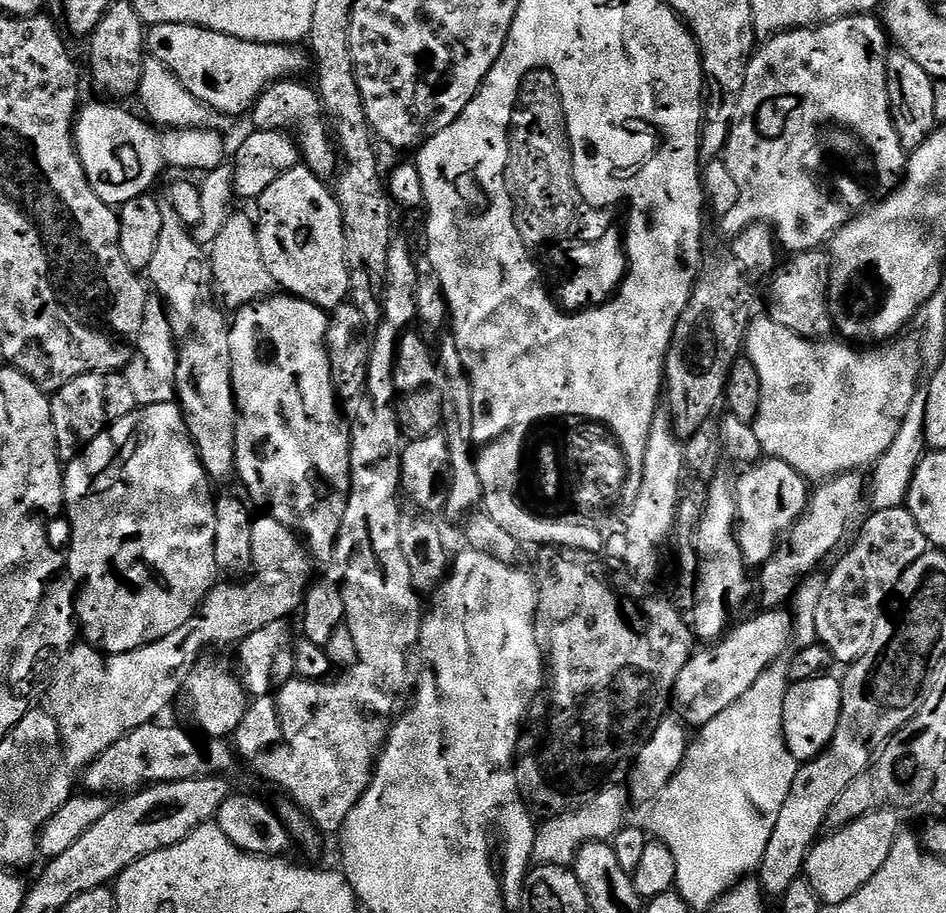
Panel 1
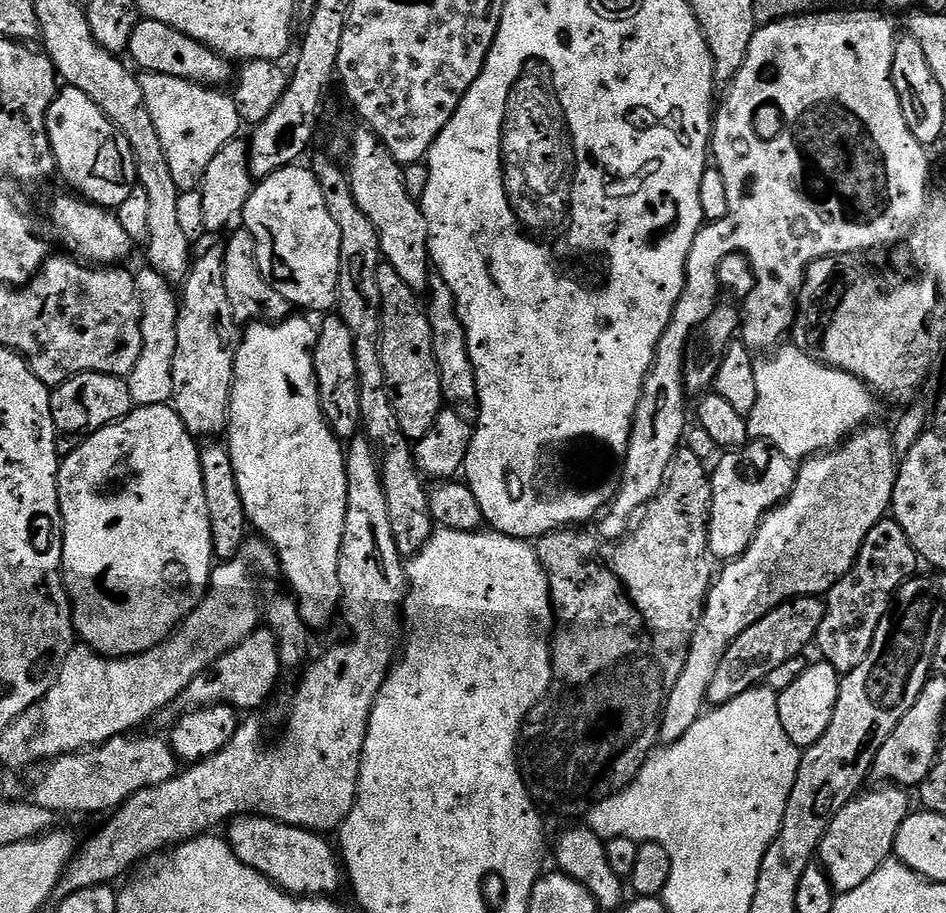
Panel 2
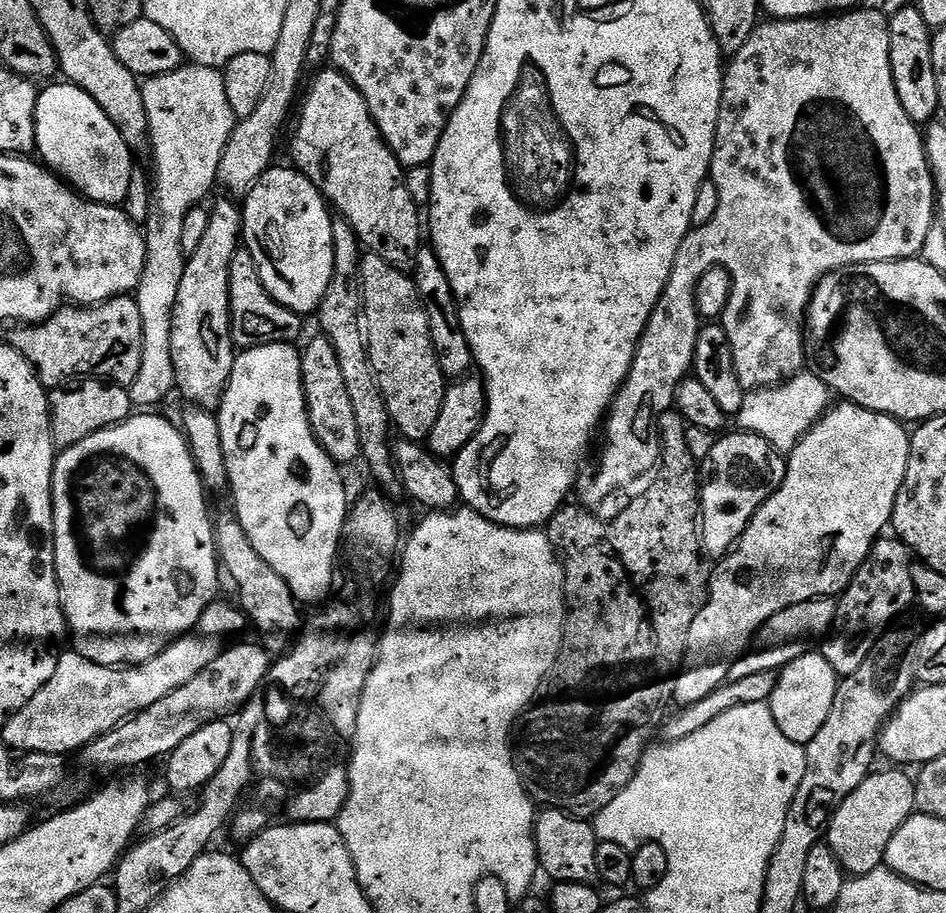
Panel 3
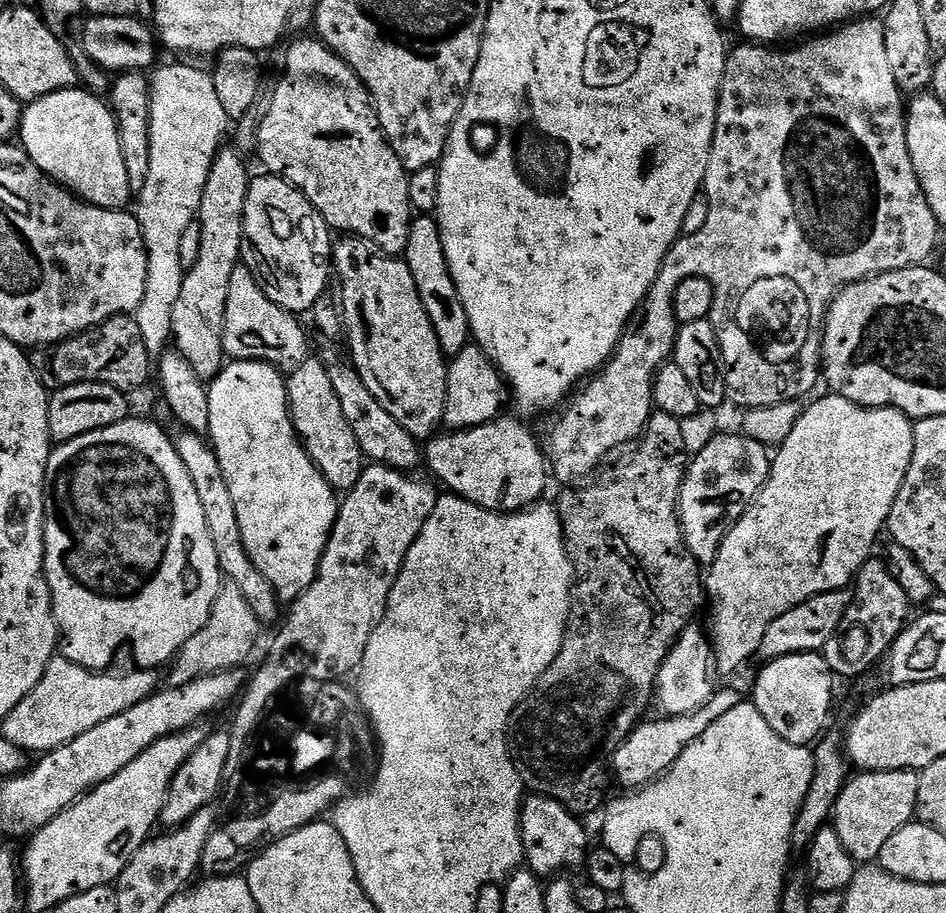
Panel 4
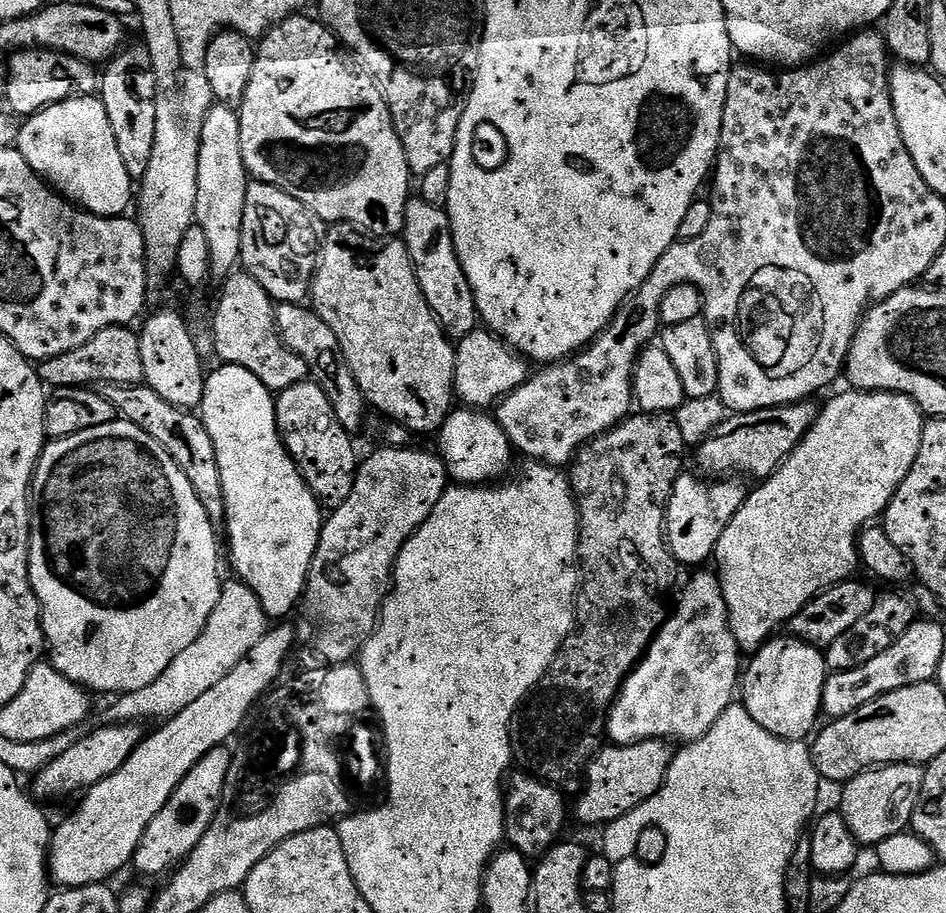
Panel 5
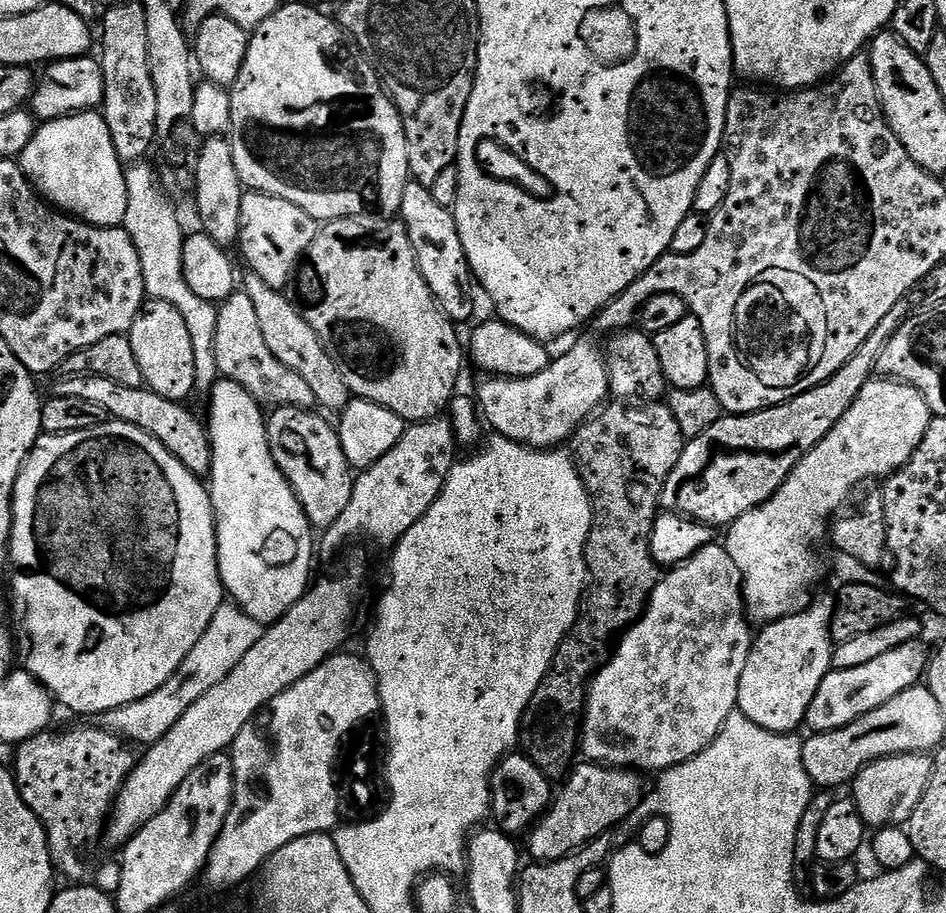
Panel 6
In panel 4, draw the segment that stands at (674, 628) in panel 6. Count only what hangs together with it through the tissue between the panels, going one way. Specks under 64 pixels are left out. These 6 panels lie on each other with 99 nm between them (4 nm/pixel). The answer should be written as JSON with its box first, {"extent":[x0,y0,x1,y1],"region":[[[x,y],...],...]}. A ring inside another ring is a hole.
{"extent":[654,626,714,716],"region":[[[697,626],[688,627],[685,632],[676,640],[676,644],[668,652],[668,657],[662,662],[660,673],[656,676],[656,686],[654,689],[654,704],[661,709],[659,710],[665,716],[681,716],[690,714],[703,706],[714,691],[712,676],[714,677],[714,653],[712,650],[712,641],[709,633],[704,632]]]}

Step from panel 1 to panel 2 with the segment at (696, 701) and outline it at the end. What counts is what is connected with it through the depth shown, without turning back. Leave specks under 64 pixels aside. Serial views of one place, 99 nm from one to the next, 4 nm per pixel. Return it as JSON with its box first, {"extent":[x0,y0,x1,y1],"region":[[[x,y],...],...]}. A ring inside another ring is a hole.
{"extent":[707,596,825,706],"region":[[[799,596],[796,600],[788,600],[775,608],[766,618],[754,622],[750,630],[742,630],[742,634],[726,650],[726,654],[714,676],[708,683],[707,703],[712,706],[729,704],[738,694],[763,685],[767,681],[770,670],[782,666],[782,662],[790,662],[790,658],[801,655],[804,647],[811,645],[818,634],[818,626],[822,626],[825,601],[819,596]]]}

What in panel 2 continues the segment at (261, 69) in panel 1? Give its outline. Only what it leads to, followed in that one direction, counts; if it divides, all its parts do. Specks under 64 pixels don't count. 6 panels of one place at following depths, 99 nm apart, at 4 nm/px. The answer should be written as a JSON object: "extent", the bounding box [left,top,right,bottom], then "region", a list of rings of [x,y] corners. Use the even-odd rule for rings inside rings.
{"extent":[127,19,234,86],"region":[[[141,19],[128,43],[127,55],[132,56],[131,63],[137,69],[182,78],[205,86],[224,86],[234,76],[234,68],[228,57],[220,56],[200,40],[166,26],[166,22]]]}

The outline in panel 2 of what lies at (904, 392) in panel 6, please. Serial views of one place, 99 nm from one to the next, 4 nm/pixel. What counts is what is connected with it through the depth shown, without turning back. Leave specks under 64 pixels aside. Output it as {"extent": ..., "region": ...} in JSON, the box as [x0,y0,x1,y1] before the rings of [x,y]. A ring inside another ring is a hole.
{"extent":[660,426,898,745],"region":[[[865,426],[852,433],[839,446],[803,461],[799,465],[792,493],[764,517],[746,551],[738,559],[727,561],[721,567],[724,568],[721,572],[719,569],[712,587],[708,589],[704,612],[696,624],[686,666],[682,666],[678,682],[668,689],[668,701],[660,717],[661,745],[678,742],[678,738],[682,738],[682,734],[686,734],[686,730],[698,722],[706,708],[710,678],[742,630],[750,630],[754,622],[766,618],[766,614],[788,600],[796,600],[799,596],[823,597],[854,566],[862,544],[866,542],[866,534],[874,530],[879,520],[885,519],[892,507],[892,491],[898,467],[898,453],[892,444],[892,432],[872,427]]]}

